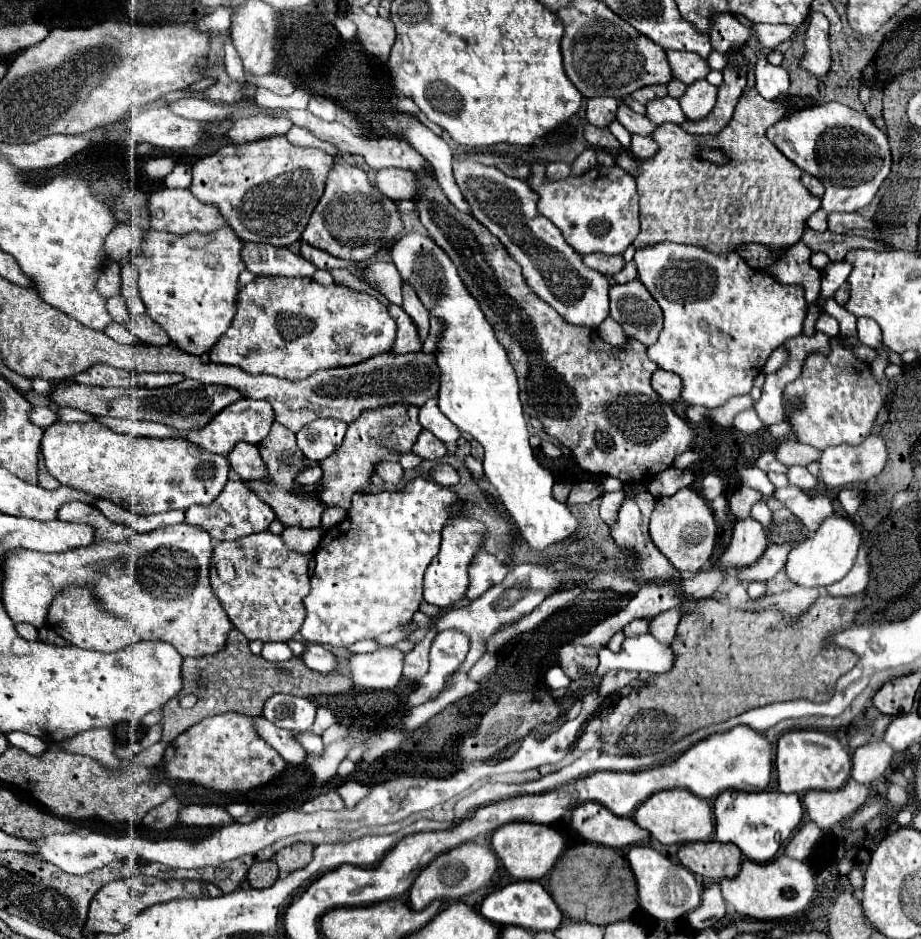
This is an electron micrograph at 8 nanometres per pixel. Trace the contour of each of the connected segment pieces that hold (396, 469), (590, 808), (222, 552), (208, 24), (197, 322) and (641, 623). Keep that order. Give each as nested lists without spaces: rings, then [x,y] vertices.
[[[381,461],[381,463],[377,463],[375,473],[377,473],[383,481],[387,481],[387,483],[399,483],[399,479],[403,477],[403,469],[401,469],[401,465],[395,463],[395,461]]]
[[[581,803],[571,813],[571,827],[591,843],[605,847],[627,847],[649,837],[629,817],[617,817],[599,803]]]
[[[271,531],[247,535],[233,543],[217,543],[211,557],[211,587],[235,629],[249,641],[293,639],[305,621],[303,597],[309,593],[307,563],[311,557],[312,554],[289,551],[281,535],[273,535]]]
[[[217,7],[211,15],[205,15],[201,21],[199,21],[199,29],[203,27],[203,31],[209,31],[211,33],[225,33],[231,25],[231,15],[235,13],[237,9],[233,7]]]
[[[151,229],[145,237],[145,241],[139,245],[139,255],[133,257],[133,263],[139,273],[139,293],[145,303],[147,315],[163,327],[163,331],[169,335],[171,343],[179,349],[201,355],[215,347],[215,343],[225,335],[225,331],[231,327],[233,315],[235,315],[235,299],[239,291],[239,273],[245,269],[241,261],[241,239],[231,229],[219,229],[211,235],[171,235],[163,231]]]
[[[637,619],[637,621],[631,621],[623,629],[623,633],[625,633],[625,637],[637,637],[637,635],[643,635],[647,629],[649,629],[649,621],[647,619]]]

